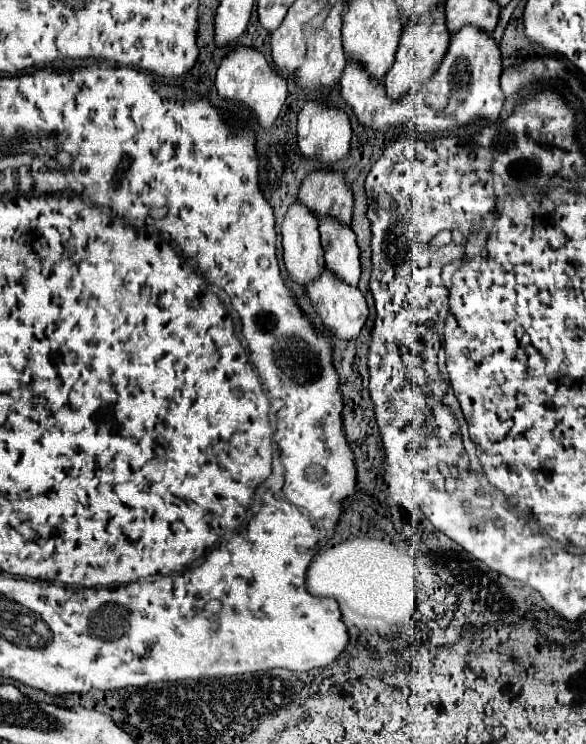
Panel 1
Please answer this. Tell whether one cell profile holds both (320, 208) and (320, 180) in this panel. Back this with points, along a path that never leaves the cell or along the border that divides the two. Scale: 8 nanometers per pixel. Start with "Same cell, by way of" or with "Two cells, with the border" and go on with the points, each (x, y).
Same cell, by way of (317, 193)

